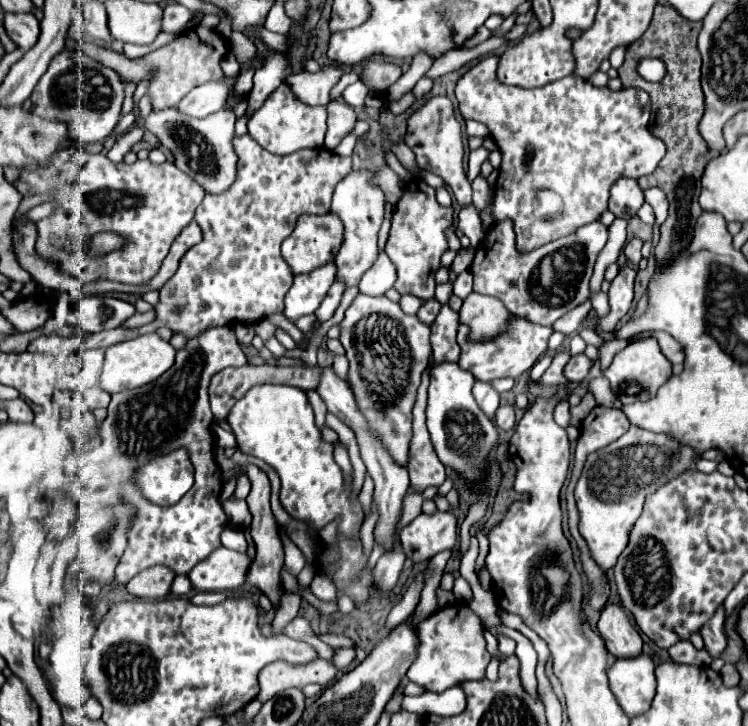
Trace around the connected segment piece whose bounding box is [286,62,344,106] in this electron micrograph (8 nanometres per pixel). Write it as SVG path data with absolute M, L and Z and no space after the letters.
M330 62L324 64L318 72L300 72L292 74L286 82L290 84L292 92L306 104L320 104L326 106L330 102L330 90L338 84L340 76L344 74L344 66Z

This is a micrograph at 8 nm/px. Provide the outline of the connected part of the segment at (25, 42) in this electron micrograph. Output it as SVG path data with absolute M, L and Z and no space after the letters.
M6 14L4 26L10 40L24 52L30 50L40 36L40 24L34 14Z

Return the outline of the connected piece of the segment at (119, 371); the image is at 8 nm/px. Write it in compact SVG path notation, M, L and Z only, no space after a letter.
M144 334L134 340L126 340L112 348L106 348L104 366L100 372L100 388L106 390L108 394L140 388L156 380L158 376L162 376L174 364L174 356L176 356L176 350L170 346L170 342L162 340L158 334Z

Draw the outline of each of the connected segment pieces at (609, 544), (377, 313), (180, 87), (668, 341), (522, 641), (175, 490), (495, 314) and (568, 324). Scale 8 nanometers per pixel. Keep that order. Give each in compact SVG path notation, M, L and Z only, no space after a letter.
M630 426L630 430L616 442L588 456L574 490L580 512L578 530L590 548L592 560L602 572L610 570L626 548L628 532L642 514L644 490L654 490L672 476L694 468L694 462L696 458L692 448L676 444L676 440L670 440L666 434L654 434L638 426Z
M358 294L354 298L344 314L344 320L340 322L340 328L340 342L350 356L348 382L356 396L358 408L366 416L368 424L380 434L384 446L394 456L394 460L406 466L416 388L432 356L430 328L422 324L416 316L404 314L400 304L388 300L386 296L376 298L366 294Z
M196 26L196 30L188 30L186 34L182 34L172 44L168 44L160 50L154 50L142 58L136 58L136 60L128 60L124 54L116 54L114 50L104 50L104 48L98 48L94 44L82 44L82 50L88 56L92 56L94 60L98 60L100 64L116 70L124 80L130 80L136 84L144 78L144 74L150 72L150 68L156 70L156 76L150 82L150 90L148 90L152 96L154 110L160 110L166 106L176 106L178 100L182 100L186 96L186 92L190 92L194 86L222 78L220 60L228 52L226 40L222 36L218 36L214 30L208 30L202 26Z
M654 332L652 336L658 340L662 354L664 354L672 364L682 364L682 362L684 362L684 350L682 350L682 346L680 346L672 336L668 336L666 332Z
M500 626L500 628L490 628L490 632L506 632L506 636L514 638L516 640L516 656L520 660L520 680L522 680L522 686L524 690L532 696L532 698L538 698L536 694L536 674L534 674L534 668L536 668L536 650L532 648L530 640L524 638L520 632L512 630L512 628L506 628L506 626Z
M174 450L154 458L136 472L136 482L150 502L158 506L176 504L194 484L186 450Z
M470 294L460 310L460 324L470 328L470 340L494 340L508 332L508 320L512 314L504 304L492 296Z
M586 300L584 304L578 304L576 308L572 308L572 312L566 312L566 316L562 316L560 320L556 320L554 330L562 332L562 334L566 334L566 336L578 332L580 326L582 326L582 322L586 320L586 316L588 316L590 310L592 310L590 300Z

